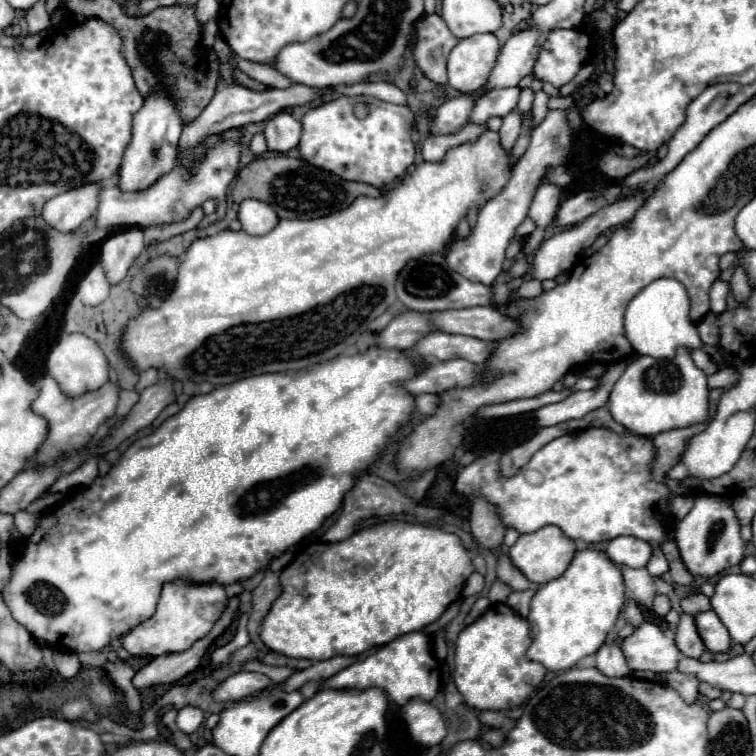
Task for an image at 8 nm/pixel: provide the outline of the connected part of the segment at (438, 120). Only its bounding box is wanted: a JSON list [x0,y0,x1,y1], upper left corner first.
[430,96,474,134]

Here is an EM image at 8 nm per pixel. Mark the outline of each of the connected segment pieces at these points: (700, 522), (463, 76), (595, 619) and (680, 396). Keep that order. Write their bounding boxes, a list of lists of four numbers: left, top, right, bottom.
[[676,496,746,576],[448,34,500,94],[528,550,626,672],[606,348,708,436]]

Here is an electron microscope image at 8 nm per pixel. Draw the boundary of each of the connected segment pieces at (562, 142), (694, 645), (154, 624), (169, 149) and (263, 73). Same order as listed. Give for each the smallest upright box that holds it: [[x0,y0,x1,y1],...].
[[444,110,572,286],[676,614,704,658],[122,582,228,656],[118,92,184,192],[236,58,294,88]]

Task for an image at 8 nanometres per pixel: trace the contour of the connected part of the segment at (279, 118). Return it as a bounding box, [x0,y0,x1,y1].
[264,112,300,152]

